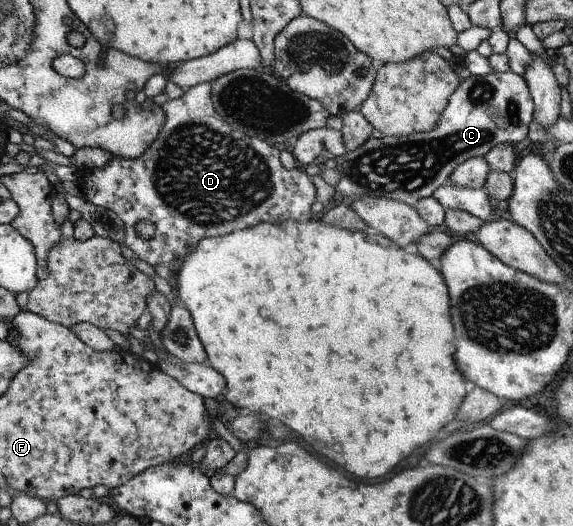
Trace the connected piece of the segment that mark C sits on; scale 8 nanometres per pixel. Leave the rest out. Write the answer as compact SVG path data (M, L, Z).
M511 70L507 73L470 76L462 80L461 85L450 95L446 109L440 113L438 125L432 131L410 133L410 135L371 137L360 147L347 152L337 164L344 174L336 188L336 199L349 202L360 199L363 195L380 196L407 203L413 208L420 199L433 195L434 190L446 183L452 172L467 159L485 156L495 145L516 143L528 137L530 123L533 121L534 101L522 75Z

